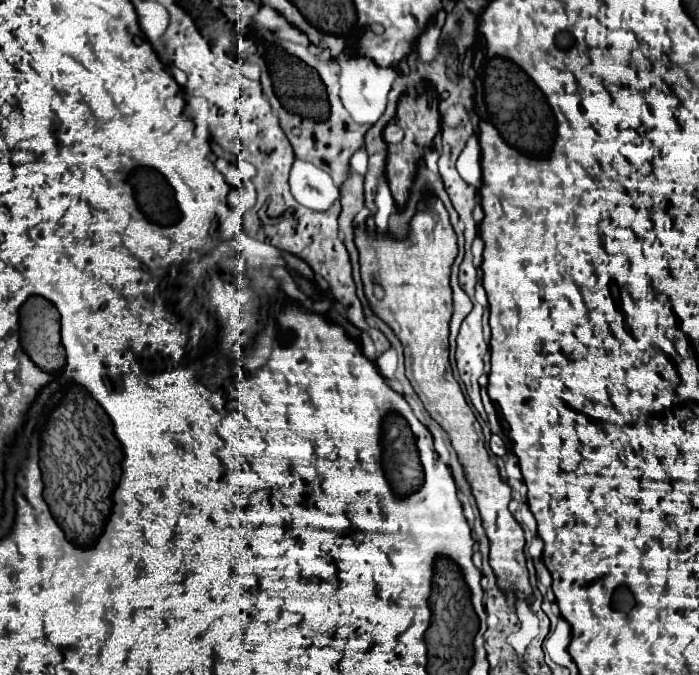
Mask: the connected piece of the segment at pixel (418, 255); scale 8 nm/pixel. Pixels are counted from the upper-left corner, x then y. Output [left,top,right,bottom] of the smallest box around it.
[356,198,534,604]

